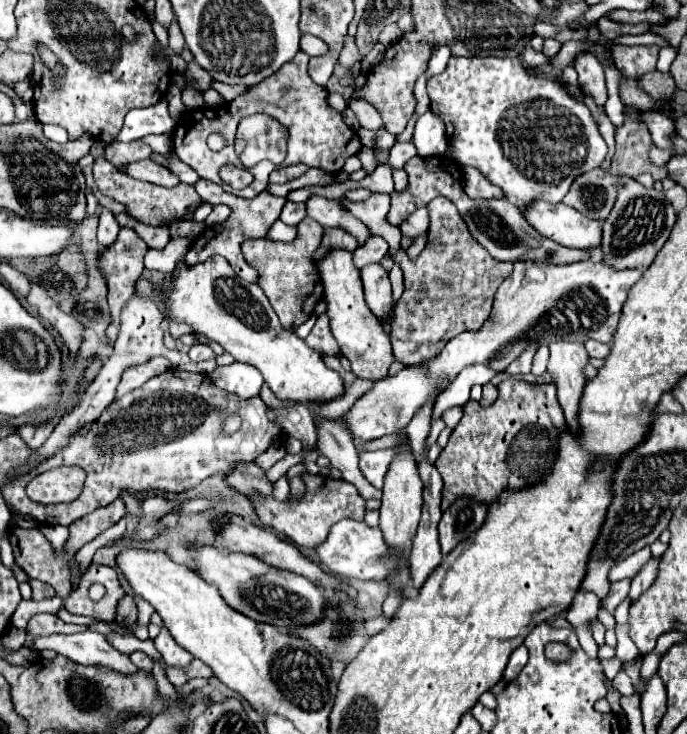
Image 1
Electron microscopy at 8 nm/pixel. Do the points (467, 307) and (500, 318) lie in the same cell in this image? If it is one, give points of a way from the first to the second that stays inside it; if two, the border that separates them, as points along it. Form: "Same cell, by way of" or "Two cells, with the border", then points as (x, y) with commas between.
Two cells, with the border (448, 342), (457, 335), (467, 331), (477, 332), (482, 330), (483, 325), (492, 313), (496, 292), (506, 279)

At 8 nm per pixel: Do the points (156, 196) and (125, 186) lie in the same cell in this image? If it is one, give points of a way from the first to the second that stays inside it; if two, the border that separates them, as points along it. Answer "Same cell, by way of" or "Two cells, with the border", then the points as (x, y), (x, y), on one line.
Same cell, by way of (139, 195)

